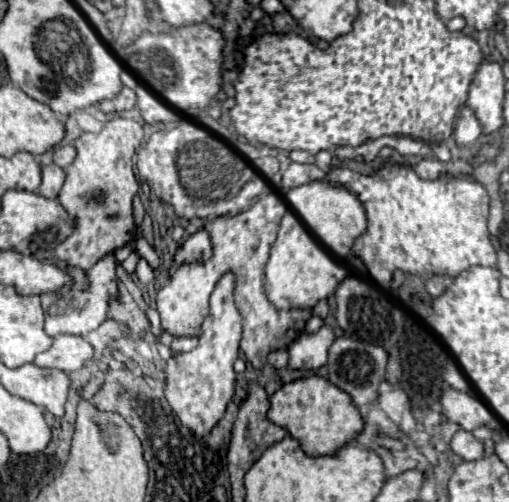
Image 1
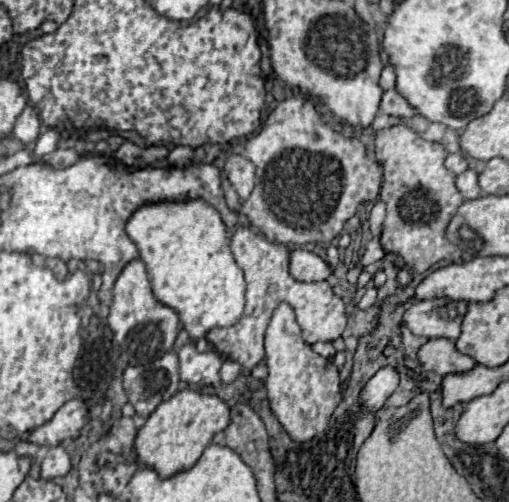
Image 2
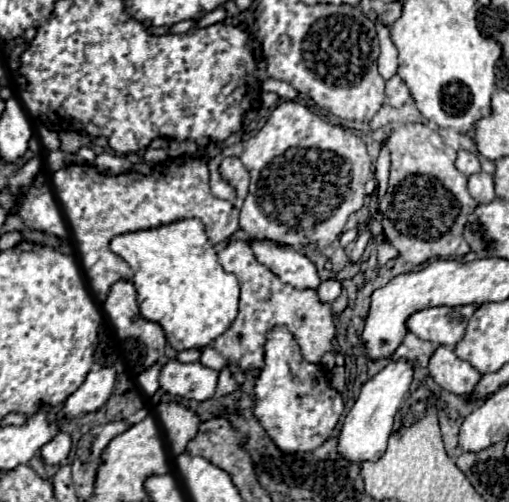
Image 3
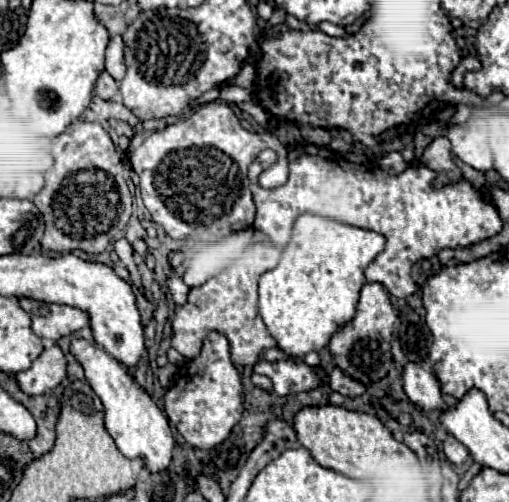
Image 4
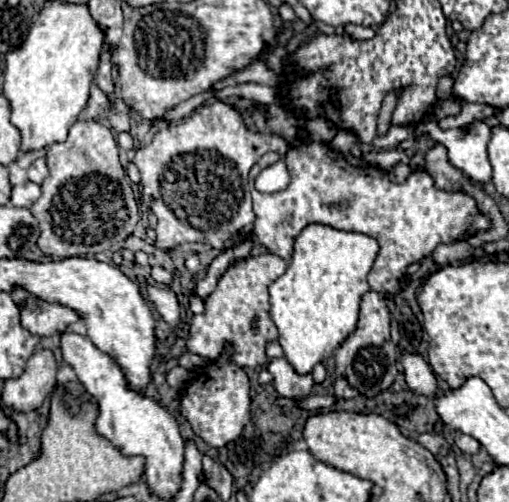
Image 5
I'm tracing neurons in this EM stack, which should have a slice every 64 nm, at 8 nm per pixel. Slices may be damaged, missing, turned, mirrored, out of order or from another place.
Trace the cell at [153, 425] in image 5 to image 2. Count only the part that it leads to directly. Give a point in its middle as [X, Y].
[375, 392]

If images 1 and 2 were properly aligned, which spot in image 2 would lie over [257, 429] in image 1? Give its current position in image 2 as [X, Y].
[246, 434]

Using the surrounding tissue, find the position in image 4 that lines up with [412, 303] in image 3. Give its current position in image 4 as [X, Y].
[90, 299]

